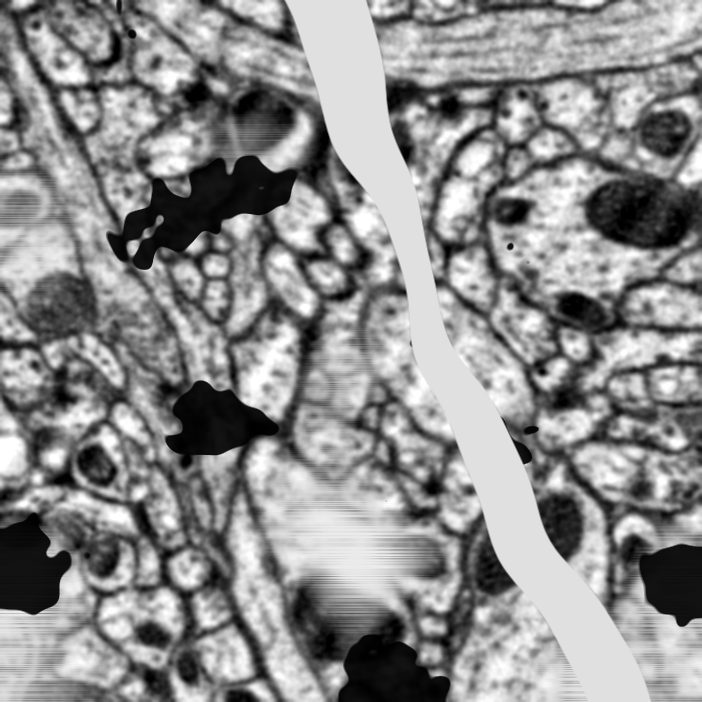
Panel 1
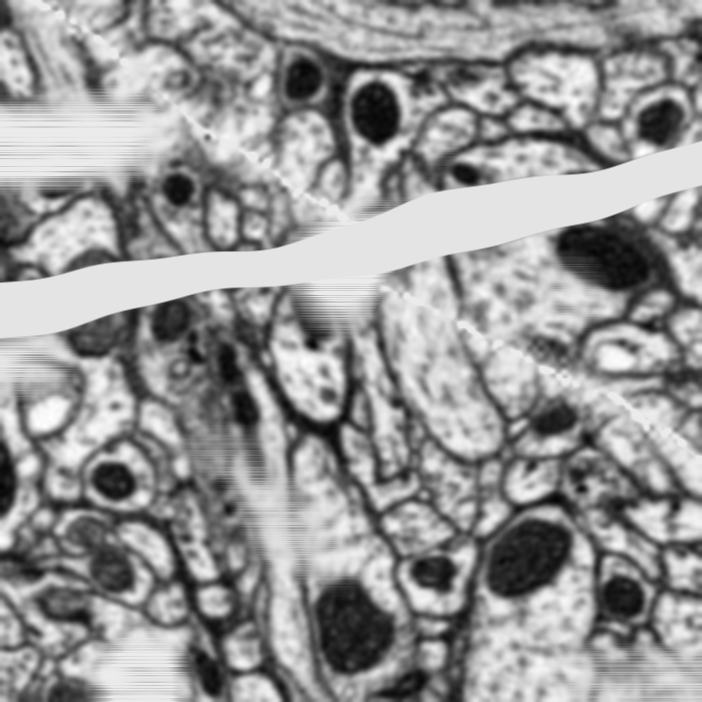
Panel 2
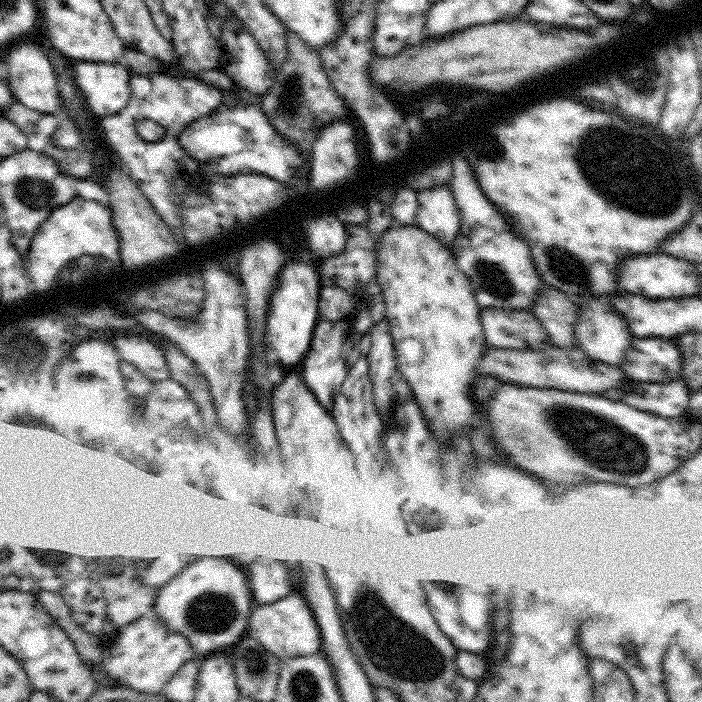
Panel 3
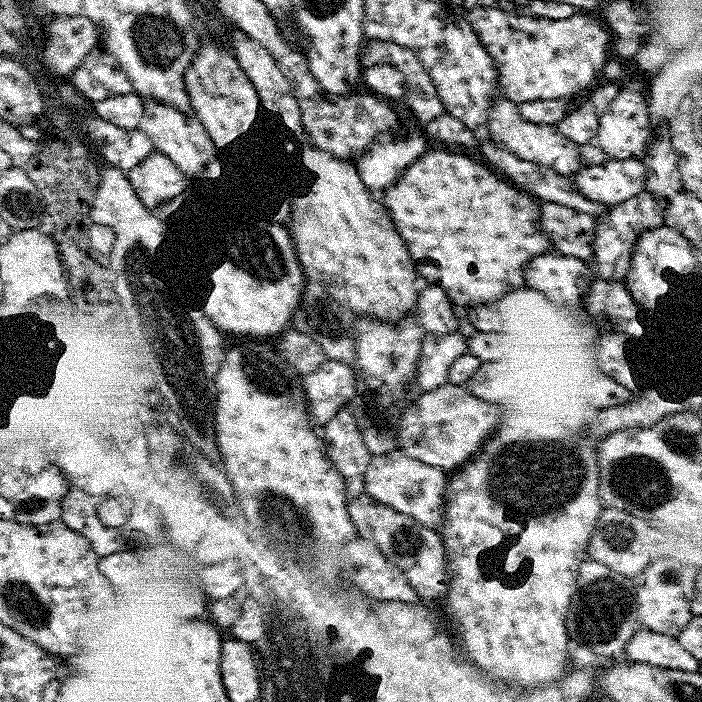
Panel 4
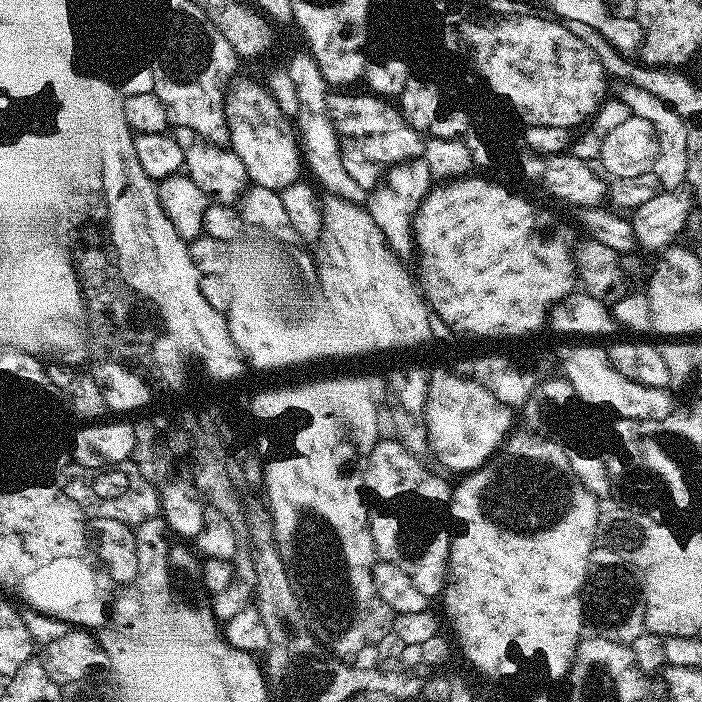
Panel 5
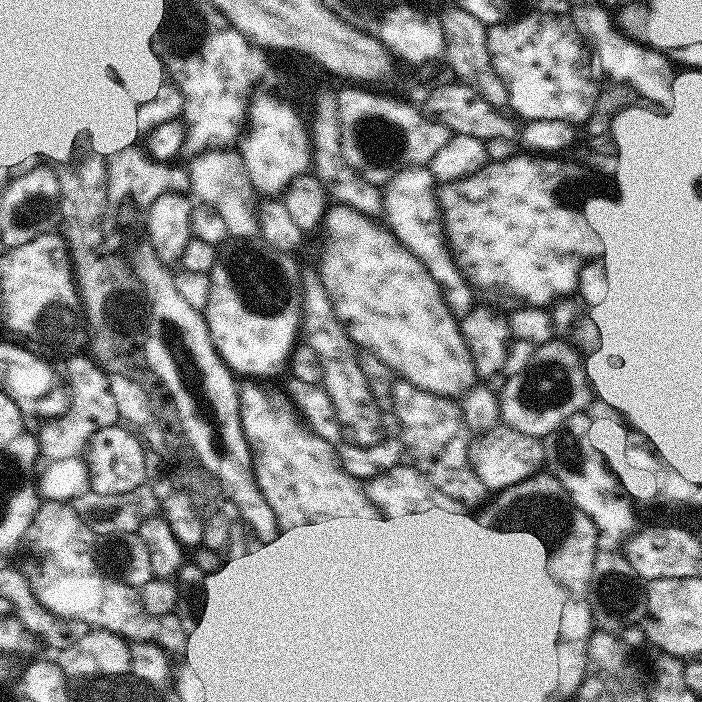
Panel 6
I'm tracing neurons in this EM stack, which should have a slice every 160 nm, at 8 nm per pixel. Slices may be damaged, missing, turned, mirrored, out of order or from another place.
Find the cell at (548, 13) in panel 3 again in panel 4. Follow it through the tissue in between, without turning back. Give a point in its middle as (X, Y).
(697, 219)

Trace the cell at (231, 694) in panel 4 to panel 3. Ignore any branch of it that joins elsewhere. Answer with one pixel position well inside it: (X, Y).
(289, 629)

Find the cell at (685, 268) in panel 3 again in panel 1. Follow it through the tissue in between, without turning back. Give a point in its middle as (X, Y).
(671, 306)

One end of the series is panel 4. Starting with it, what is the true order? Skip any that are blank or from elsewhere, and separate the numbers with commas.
4, 5, 6, 2, 1, 3

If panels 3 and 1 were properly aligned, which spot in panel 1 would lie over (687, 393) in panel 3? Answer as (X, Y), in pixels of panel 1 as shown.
(700, 416)

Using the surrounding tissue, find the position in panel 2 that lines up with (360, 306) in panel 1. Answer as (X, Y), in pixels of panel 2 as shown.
(391, 328)

